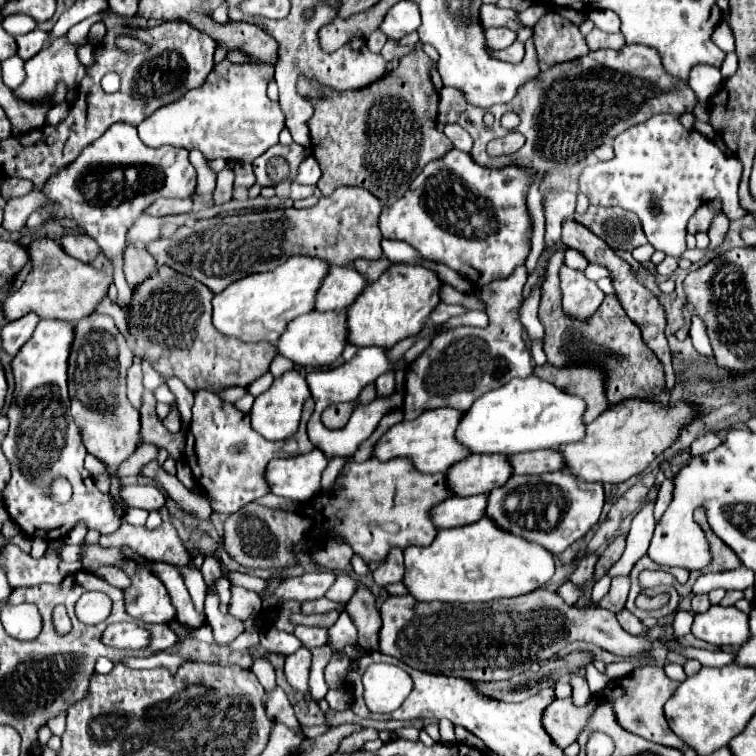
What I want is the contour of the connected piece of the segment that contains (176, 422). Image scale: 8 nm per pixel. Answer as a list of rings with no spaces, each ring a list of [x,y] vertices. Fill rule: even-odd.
[[[177,404],[171,405],[171,411],[163,420],[163,424],[168,426],[169,432],[175,434],[181,430],[180,415],[178,412]]]

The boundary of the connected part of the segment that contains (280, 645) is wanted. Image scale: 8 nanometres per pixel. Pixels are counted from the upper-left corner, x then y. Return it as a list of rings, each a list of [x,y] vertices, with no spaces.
[[[273,625],[262,628],[259,635],[260,646],[271,652],[282,653],[286,656],[296,652],[302,646],[302,642],[298,638],[285,631],[277,630]]]

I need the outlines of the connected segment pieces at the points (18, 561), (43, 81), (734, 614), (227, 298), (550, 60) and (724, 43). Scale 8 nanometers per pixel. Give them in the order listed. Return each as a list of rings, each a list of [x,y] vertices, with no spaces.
[[[8,544],[4,550],[2,562],[6,564],[6,576],[10,586],[34,586],[34,584],[58,584],[62,580],[62,574],[58,570],[60,556],[58,548],[46,550],[44,558],[34,560],[28,554],[24,554],[16,544]]]
[[[65,36],[52,40],[50,46],[44,48],[44,52],[38,52],[32,60],[26,61],[26,78],[24,82],[14,90],[18,100],[30,102],[30,104],[50,104],[53,93],[60,82],[65,83],[70,89],[78,87],[77,74],[80,73],[80,82],[86,76],[86,66],[78,60],[77,50],[79,46],[68,42]]]
[[[712,606],[708,612],[694,616],[692,634],[714,646],[740,648],[750,640],[748,614],[734,606]]]
[[[292,254],[286,262],[268,272],[250,274],[236,284],[230,284],[224,292],[216,294],[212,300],[214,306],[214,326],[226,336],[236,336],[244,342],[276,342],[286,324],[300,314],[314,310],[316,292],[326,278],[330,264],[316,256]]]
[[[548,12],[538,20],[532,40],[538,58],[550,66],[582,58],[590,52],[576,24],[556,12]]]
[[[720,20],[720,24],[716,24],[712,32],[712,42],[724,52],[734,52],[734,36],[726,20]]]

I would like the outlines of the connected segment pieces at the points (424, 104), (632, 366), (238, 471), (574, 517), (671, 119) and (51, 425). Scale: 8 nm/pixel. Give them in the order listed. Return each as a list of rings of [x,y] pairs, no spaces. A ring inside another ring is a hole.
[[[416,48],[400,60],[396,70],[384,74],[370,86],[344,92],[326,90],[322,98],[314,100],[314,116],[308,124],[312,154],[322,168],[322,178],[318,182],[318,190],[322,192],[322,196],[332,196],[332,192],[340,186],[360,186],[372,192],[382,204],[392,204],[392,200],[404,196],[412,180],[428,162],[452,150],[452,142],[444,136],[444,132],[436,128],[438,94],[428,76],[430,66],[434,66],[434,62],[422,52],[422,48]]]
[[[562,248],[550,256],[546,280],[542,284],[542,300],[540,300],[540,322],[544,326],[544,352],[552,366],[562,366],[564,362],[592,362],[596,366],[604,366],[608,372],[608,402],[616,404],[626,398],[656,398],[656,394],[664,388],[664,370],[656,354],[644,344],[640,336],[640,328],[624,316],[624,308],[616,296],[608,294],[596,314],[586,322],[574,320],[562,310],[562,294],[558,270],[564,264]]]
[[[198,390],[194,394],[192,422],[188,430],[188,466],[194,474],[196,484],[212,496],[211,507],[214,512],[211,521],[221,538],[218,548],[223,548],[224,523],[228,515],[238,512],[244,504],[262,498],[270,492],[270,486],[264,478],[268,462],[272,458],[290,458],[314,450],[314,444],[308,440],[306,434],[306,422],[312,412],[314,400],[308,398],[304,402],[304,420],[298,432],[292,434],[288,440],[268,442],[252,430],[250,416],[238,410],[234,404],[224,402],[218,394],[208,390]]]
[[[550,472],[540,476],[514,474],[508,484],[490,492],[486,516],[500,528],[520,538],[538,542],[558,556],[598,522],[602,506],[604,488],[600,482],[586,482],[568,472]]]
[[[656,114],[656,116],[652,116],[650,120],[646,120],[646,122],[642,122],[642,124],[636,124],[636,126],[632,126],[632,128],[624,130],[622,134],[618,134],[618,136],[614,138],[614,158],[608,160],[608,162],[596,162],[594,166],[586,166],[586,168],[582,170],[578,182],[580,182],[580,192],[588,196],[590,204],[594,204],[594,206],[620,206],[620,208],[624,208],[624,210],[634,212],[634,214],[640,218],[640,224],[642,224],[642,230],[644,230],[644,234],[646,234],[646,238],[648,238],[648,242],[650,242],[656,250],[662,250],[662,252],[666,252],[668,256],[680,256],[680,254],[686,250],[686,224],[688,224],[688,220],[692,218],[692,214],[696,212],[696,208],[700,208],[700,206],[706,204],[708,200],[720,198],[720,200],[722,200],[722,206],[724,206],[724,212],[726,212],[726,216],[728,216],[730,220],[740,220],[740,218],[744,218],[744,216],[748,214],[748,210],[744,210],[744,208],[740,206],[740,202],[738,202],[738,184],[740,184],[740,178],[742,178],[742,164],[740,164],[738,158],[726,156],[712,140],[708,140],[708,138],[702,136],[700,132],[694,132],[694,130],[684,128],[684,126],[680,124],[680,118],[678,118],[678,116],[674,116],[674,114]]]
[[[40,320],[32,340],[24,344],[22,352],[14,356],[12,370],[16,380],[16,398],[14,402],[18,406],[10,406],[8,420],[10,420],[10,432],[2,442],[2,450],[6,458],[12,464],[12,480],[8,482],[4,490],[4,502],[10,518],[20,526],[22,534],[28,538],[42,538],[46,542],[62,540],[66,538],[76,524],[84,524],[86,530],[96,530],[100,534],[112,534],[120,528],[120,516],[114,512],[110,494],[102,494],[94,478],[84,468],[84,446],[80,444],[80,430],[76,428],[72,414],[68,412],[68,356],[74,342],[74,324],[66,320]],[[66,478],[72,484],[72,498],[66,504],[58,504],[52,498],[48,498],[48,488],[52,480]]]

